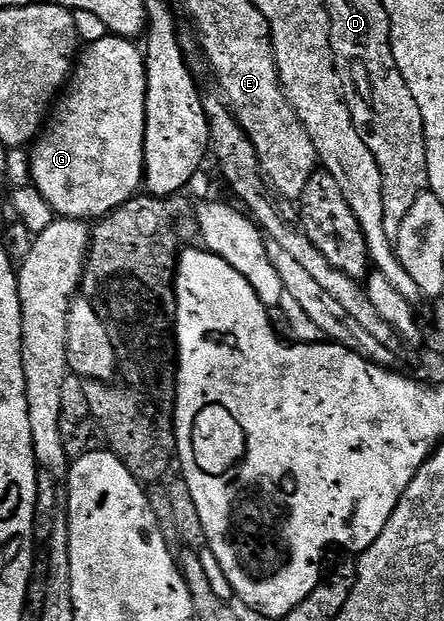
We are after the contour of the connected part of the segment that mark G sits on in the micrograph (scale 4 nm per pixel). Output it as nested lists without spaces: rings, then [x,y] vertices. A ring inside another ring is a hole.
[[[107,36],[99,42],[89,43],[81,51],[68,85],[45,123],[44,133],[29,151],[30,174],[34,177],[32,186],[59,218],[101,219],[135,197],[143,185],[146,160],[146,59],[143,51],[139,47],[137,50],[134,45],[131,39]]]

